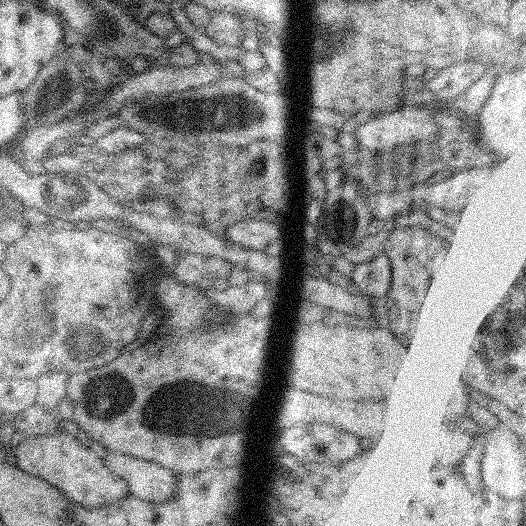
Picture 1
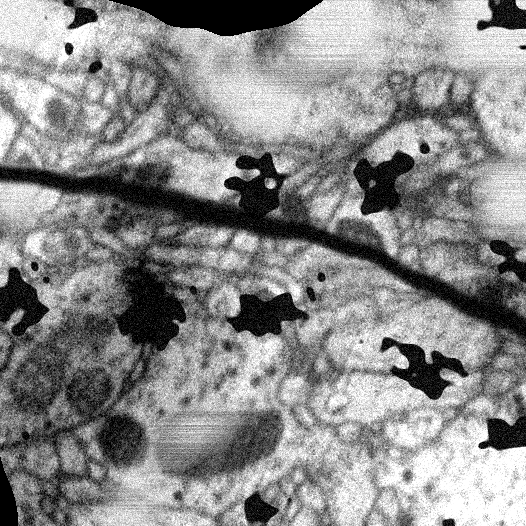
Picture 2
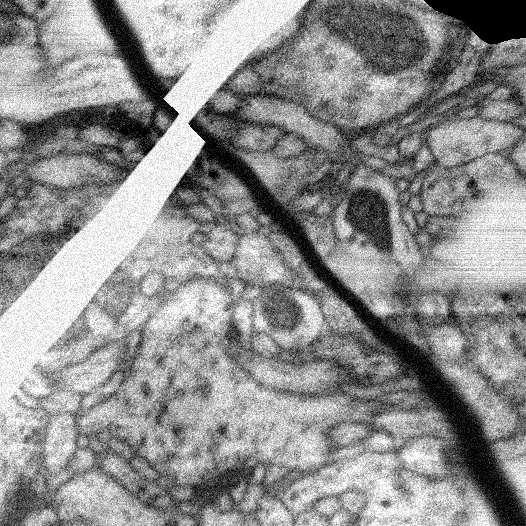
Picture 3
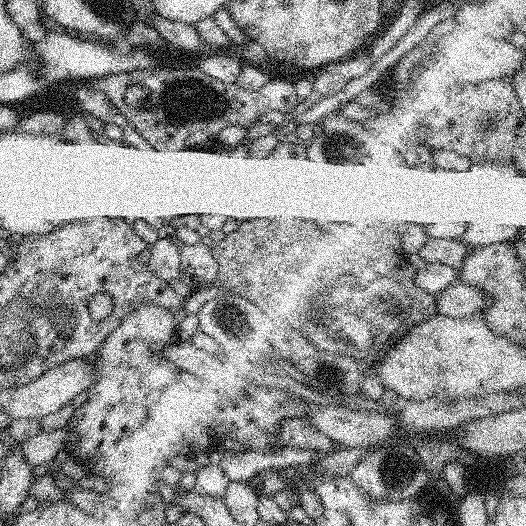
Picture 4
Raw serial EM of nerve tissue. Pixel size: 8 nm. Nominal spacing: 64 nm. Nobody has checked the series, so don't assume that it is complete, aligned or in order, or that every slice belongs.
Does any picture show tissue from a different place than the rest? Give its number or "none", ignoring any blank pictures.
none

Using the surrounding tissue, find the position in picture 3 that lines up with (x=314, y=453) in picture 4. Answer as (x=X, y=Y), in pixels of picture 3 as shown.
(x=357, y=447)

